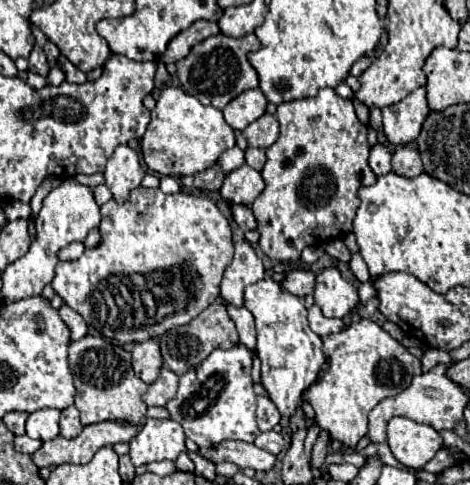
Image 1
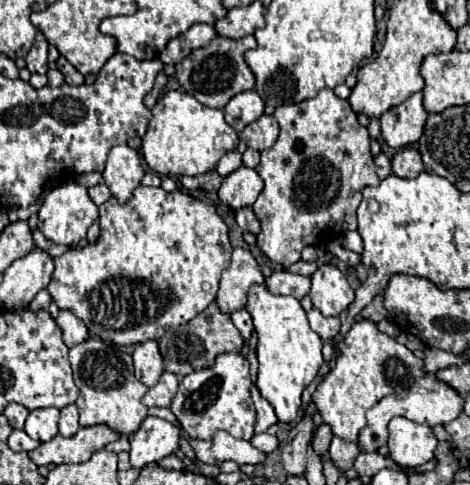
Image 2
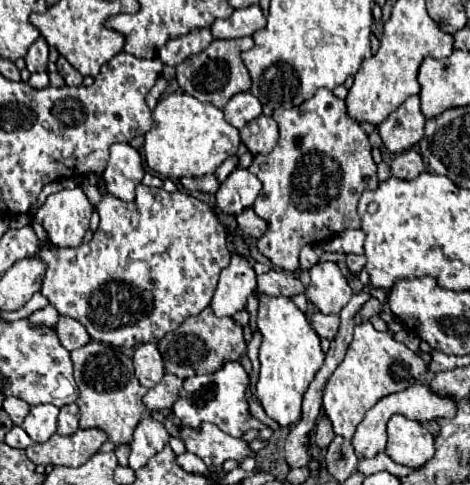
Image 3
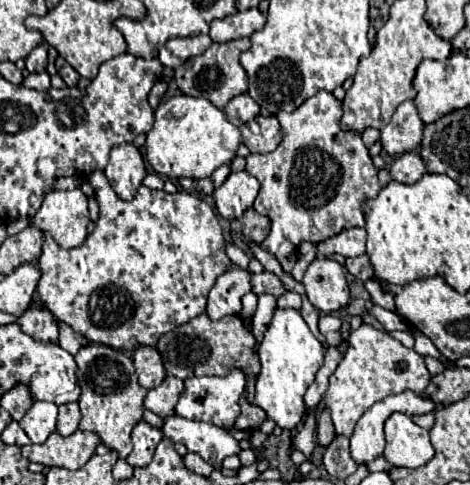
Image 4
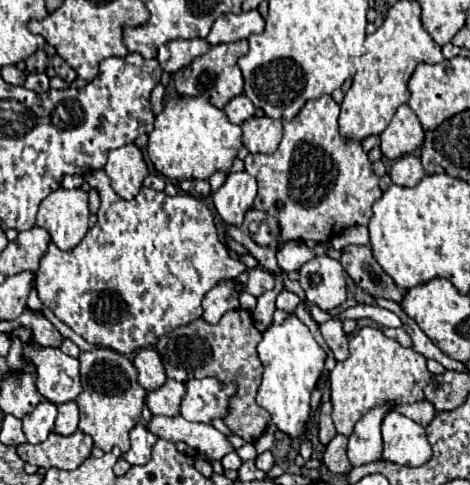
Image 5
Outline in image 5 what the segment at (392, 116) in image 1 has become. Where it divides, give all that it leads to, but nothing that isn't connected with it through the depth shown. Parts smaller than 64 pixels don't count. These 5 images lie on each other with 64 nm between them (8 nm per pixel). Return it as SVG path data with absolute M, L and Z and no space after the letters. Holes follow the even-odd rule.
M402 104L392 122L386 126L386 130L380 134L380 148L382 154L396 160L404 154L412 154L422 146L424 140L424 128L418 120L418 116L408 108L408 104Z

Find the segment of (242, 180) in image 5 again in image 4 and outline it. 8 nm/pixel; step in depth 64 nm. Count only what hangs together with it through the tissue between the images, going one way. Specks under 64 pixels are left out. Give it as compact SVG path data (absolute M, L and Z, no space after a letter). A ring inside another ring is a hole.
M246 170L232 172L226 182L214 190L216 210L228 220L240 218L248 208L252 208L260 190L260 182Z

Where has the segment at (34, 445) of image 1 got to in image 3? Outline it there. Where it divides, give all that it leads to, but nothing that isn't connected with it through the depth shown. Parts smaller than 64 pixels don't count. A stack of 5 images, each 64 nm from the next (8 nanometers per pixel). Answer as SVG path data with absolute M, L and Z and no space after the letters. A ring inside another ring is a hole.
M14 426L8 434L6 434L6 444L10 446L10 448L28 448L28 446L32 446L34 442L30 440L30 436L22 430L22 428L18 428L18 426Z

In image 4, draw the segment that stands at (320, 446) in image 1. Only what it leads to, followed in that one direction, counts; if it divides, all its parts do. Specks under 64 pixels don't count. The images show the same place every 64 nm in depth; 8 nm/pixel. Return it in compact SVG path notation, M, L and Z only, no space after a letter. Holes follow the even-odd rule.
M324 408L320 414L318 414L318 418L316 418L318 422L318 426L316 426L316 442L320 444L320 446L328 446L332 440L334 440L334 436L336 436L336 432L334 432L334 426L332 426L332 420L330 420L330 412Z

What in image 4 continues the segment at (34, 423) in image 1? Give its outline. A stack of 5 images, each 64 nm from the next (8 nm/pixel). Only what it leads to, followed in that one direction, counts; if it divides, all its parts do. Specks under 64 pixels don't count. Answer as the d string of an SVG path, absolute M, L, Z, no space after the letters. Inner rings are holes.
M34 402L26 416L20 420L20 426L34 444L42 444L48 440L52 432L56 432L56 416L58 416L56 404Z

